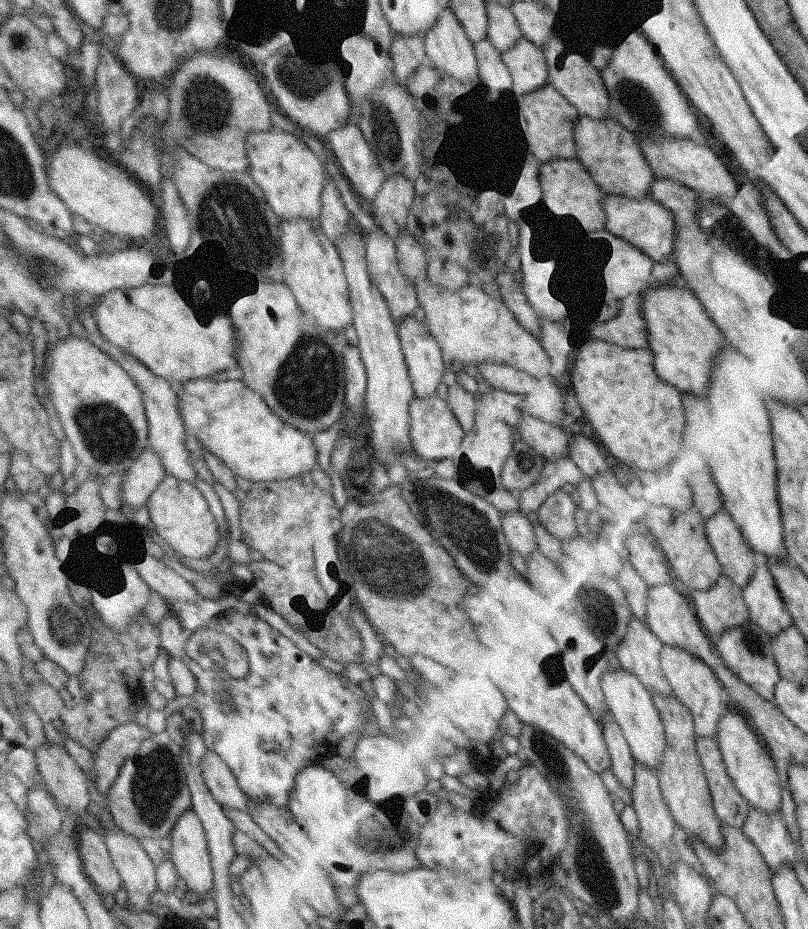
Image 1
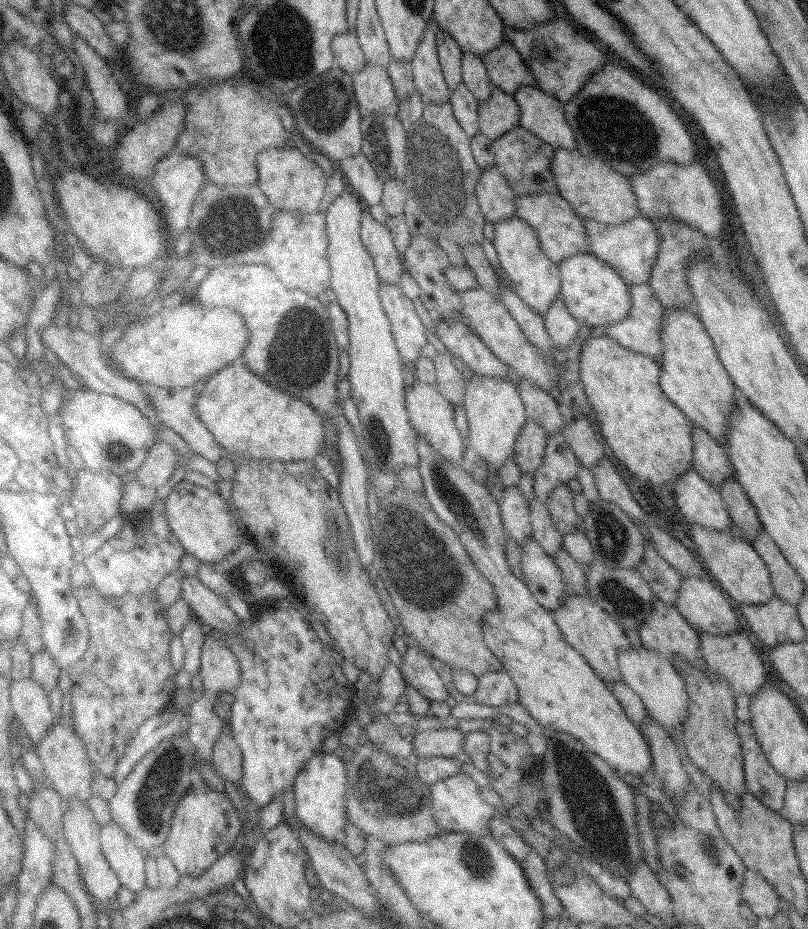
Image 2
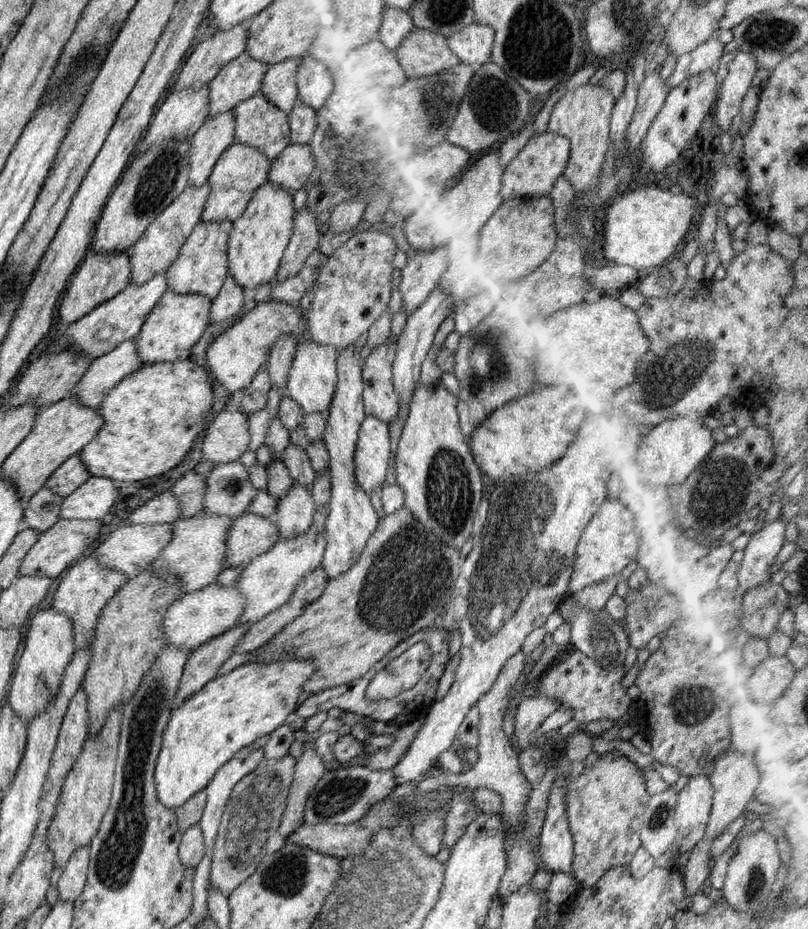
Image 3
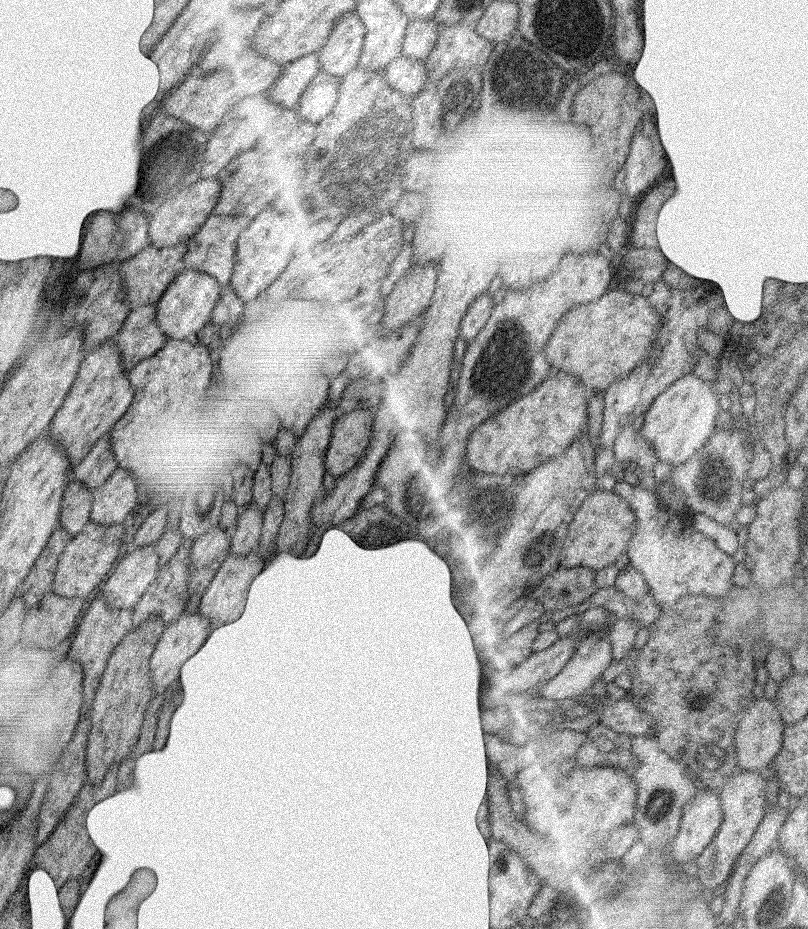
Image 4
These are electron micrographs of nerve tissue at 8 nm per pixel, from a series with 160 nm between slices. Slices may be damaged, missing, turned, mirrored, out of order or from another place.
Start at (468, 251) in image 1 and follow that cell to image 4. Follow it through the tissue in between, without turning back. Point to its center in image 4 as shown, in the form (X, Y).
(361, 150)

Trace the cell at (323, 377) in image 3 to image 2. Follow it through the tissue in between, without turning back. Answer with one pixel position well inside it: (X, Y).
(493, 410)

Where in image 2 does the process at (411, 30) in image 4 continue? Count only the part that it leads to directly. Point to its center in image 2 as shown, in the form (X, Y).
(401, 75)

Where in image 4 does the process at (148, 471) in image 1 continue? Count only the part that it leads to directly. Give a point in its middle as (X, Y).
(630, 444)

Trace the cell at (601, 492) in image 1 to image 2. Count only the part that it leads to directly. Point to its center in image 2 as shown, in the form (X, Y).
(610, 485)

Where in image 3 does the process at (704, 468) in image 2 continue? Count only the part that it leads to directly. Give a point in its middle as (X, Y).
(69, 477)

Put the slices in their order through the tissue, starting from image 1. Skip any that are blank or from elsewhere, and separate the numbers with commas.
1, 2, 4, 3

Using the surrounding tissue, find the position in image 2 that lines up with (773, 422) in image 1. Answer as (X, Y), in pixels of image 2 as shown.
(783, 431)

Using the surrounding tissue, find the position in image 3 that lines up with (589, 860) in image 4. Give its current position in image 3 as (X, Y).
(610, 872)

